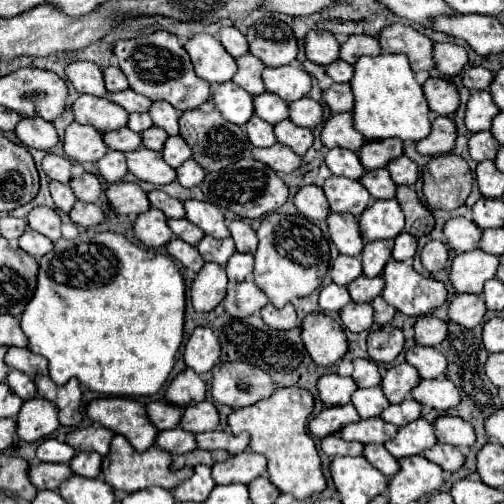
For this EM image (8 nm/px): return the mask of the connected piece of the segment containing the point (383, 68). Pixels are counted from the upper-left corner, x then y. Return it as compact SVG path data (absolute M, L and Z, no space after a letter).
M379 54L361 56L355 64L355 76L349 80L355 104L353 104L353 124L369 140L383 140L397 136L401 140L421 140L431 132L429 106L425 102L421 86L415 82L409 60L403 54Z

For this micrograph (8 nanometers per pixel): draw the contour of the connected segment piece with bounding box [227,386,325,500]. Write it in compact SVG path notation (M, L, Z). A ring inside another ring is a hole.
M281 388L275 390L273 396L255 402L253 406L237 408L229 414L227 424L233 434L249 432L249 448L267 458L267 472L271 484L279 488L279 492L287 492L297 500L309 498L315 492L325 488L325 478L321 472L321 458L317 448L307 434L307 418L313 410L313 396L303 388Z

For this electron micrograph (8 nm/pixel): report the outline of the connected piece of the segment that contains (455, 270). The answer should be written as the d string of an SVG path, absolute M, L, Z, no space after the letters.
M475 248L451 260L449 282L455 288L455 292L480 295L485 280L495 278L497 264L499 264L499 256Z

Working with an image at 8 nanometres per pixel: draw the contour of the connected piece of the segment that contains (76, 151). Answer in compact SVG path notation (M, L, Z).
M73 122L65 130L63 150L73 162L97 162L105 156L107 146L103 144L101 134L93 126Z

